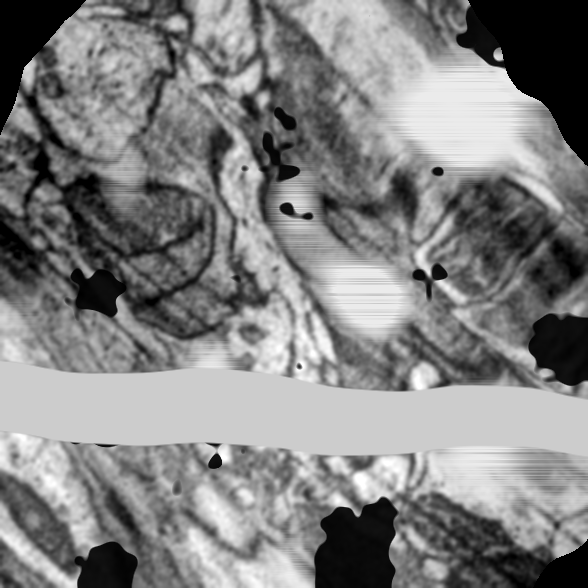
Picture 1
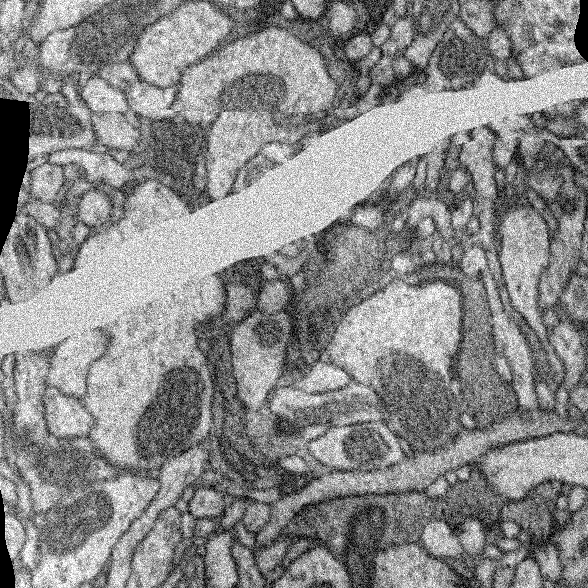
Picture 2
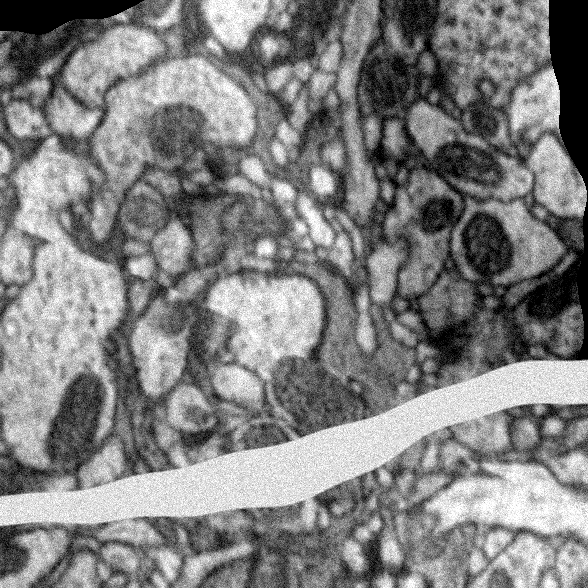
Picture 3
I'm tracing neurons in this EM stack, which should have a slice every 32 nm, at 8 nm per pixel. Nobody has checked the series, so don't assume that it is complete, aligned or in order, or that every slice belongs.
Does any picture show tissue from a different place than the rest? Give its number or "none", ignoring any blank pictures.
1

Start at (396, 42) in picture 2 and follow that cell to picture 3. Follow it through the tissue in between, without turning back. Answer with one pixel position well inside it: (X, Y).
(330, 61)

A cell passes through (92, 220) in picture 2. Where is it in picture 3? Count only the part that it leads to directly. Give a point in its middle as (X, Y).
(14, 251)

